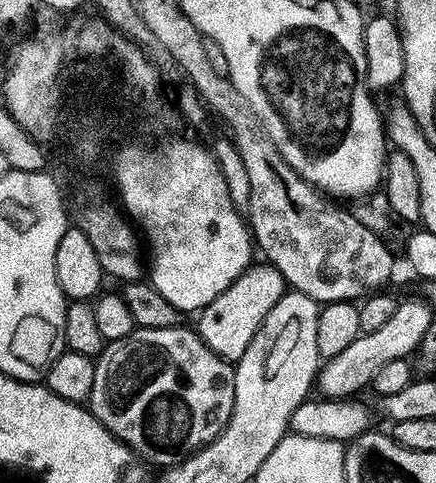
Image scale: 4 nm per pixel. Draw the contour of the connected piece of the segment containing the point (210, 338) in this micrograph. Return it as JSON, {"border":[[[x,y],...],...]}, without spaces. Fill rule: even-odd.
{"border":[[[268,263],[250,264],[249,268],[235,278],[210,305],[200,310],[201,317],[195,322],[195,328],[202,339],[221,357],[235,363],[247,351],[251,339],[259,331],[263,319],[279,303],[279,299],[287,292],[283,275],[275,266]]]}

